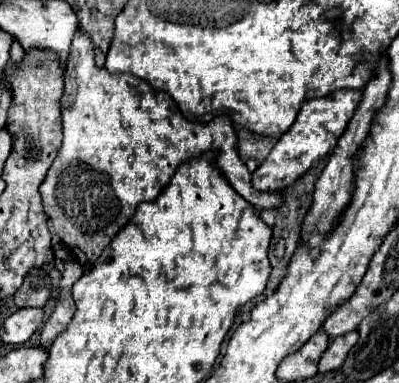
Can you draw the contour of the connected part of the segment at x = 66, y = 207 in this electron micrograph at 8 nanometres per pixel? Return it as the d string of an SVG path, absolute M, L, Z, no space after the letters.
M78 29L78 35L74 37L74 43L70 47L60 111L62 111L64 139L52 167L48 169L44 183L40 185L40 195L42 195L44 213L52 221L56 235L64 241L64 245L84 267L84 271L92 269L102 249L130 221L138 203L156 199L160 191L170 183L172 175L176 173L182 161L198 157L206 151L212 151L212 149L218 151L218 159L216 159L218 169L248 203L252 203L262 211L278 209L282 205L282 193L274 193L274 191L262 193L252 189L252 175L238 157L236 133L228 115L218 115L210 123L188 121L186 117L180 115L178 105L168 93L152 89L146 81L134 77L132 73L110 75L104 67L98 67L94 61L94 45L90 43L88 35L82 35L82 29Z

